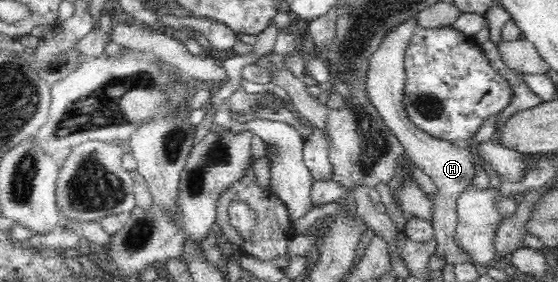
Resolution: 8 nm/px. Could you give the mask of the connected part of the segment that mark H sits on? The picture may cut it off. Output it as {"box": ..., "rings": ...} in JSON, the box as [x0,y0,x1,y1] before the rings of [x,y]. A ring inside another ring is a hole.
{"box":[367,17,486,265],"rings":[[[412,17],[386,33],[385,41],[382,46],[373,54],[370,59],[369,71],[367,74],[367,95],[374,108],[379,112],[386,126],[398,138],[398,141],[404,146],[409,159],[417,167],[432,178],[432,181],[438,188],[438,194],[434,196],[432,206],[432,221],[434,228],[434,237],[436,238],[436,251],[434,254],[443,256],[445,265],[456,265],[457,263],[468,263],[471,259],[469,253],[460,249],[454,240],[456,235],[456,226],[458,221],[456,200],[465,191],[467,186],[472,184],[478,167],[486,171],[486,160],[482,157],[474,156],[468,150],[468,147],[455,145],[451,141],[442,138],[430,136],[422,129],[418,129],[406,114],[404,108],[404,87],[406,85],[406,68],[404,68],[404,57],[410,45],[410,39],[415,29],[422,24],[422,17]]]}

